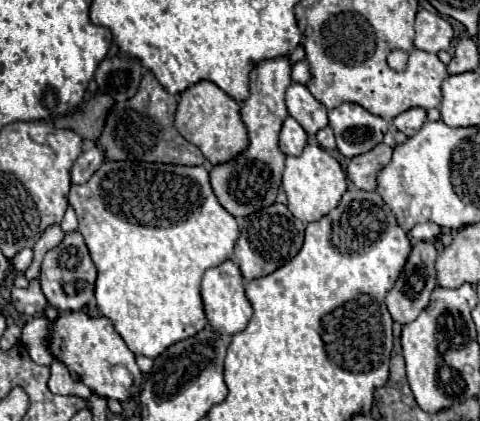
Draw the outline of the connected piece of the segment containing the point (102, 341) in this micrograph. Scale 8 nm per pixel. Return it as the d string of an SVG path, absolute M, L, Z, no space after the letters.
M84 312L60 314L58 320L54 320L52 324L50 350L54 358L64 362L72 374L80 374L82 382L102 398L114 398L124 402L140 392L142 372L136 366L134 354L114 330L112 322L104 316L92 318Z

